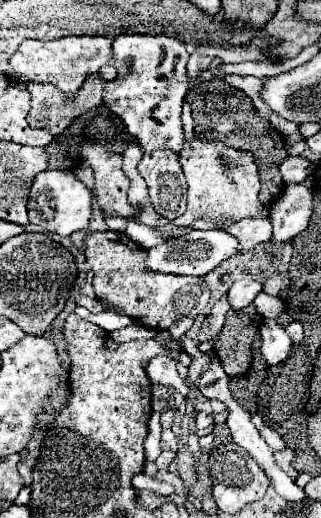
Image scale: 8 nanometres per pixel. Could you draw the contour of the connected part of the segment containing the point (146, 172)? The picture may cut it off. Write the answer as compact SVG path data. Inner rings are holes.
M152 151L144 153L144 157L138 163L138 173L148 183L150 201L158 201L158 167L176 167L180 165L178 159L172 155L172 151Z

